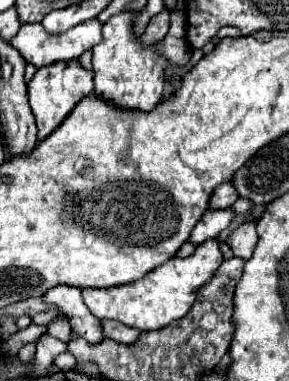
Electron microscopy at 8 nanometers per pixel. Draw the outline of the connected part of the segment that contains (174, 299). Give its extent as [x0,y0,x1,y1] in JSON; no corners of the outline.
[83,240,223,332]

